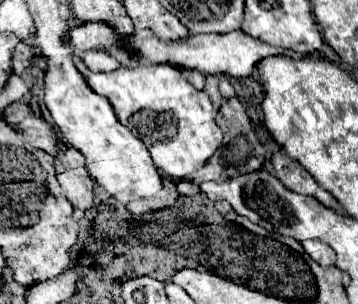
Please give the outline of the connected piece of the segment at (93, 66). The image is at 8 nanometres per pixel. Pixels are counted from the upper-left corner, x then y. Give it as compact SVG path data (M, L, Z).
M86 50L82 54L82 60L92 72L112 72L122 66L116 58L112 58L108 52L102 50Z

